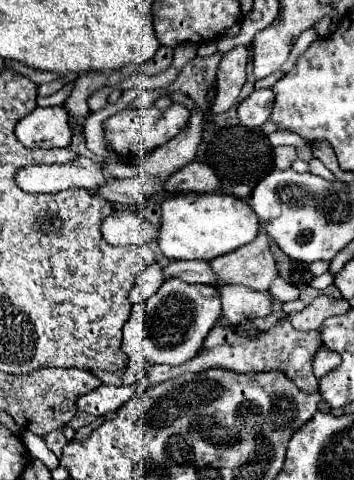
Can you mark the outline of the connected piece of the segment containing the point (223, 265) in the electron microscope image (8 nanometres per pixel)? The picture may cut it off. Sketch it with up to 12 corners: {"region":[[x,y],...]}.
{"region":[[261,227],[255,241],[213,259],[215,285],[267,291],[279,277]]}

